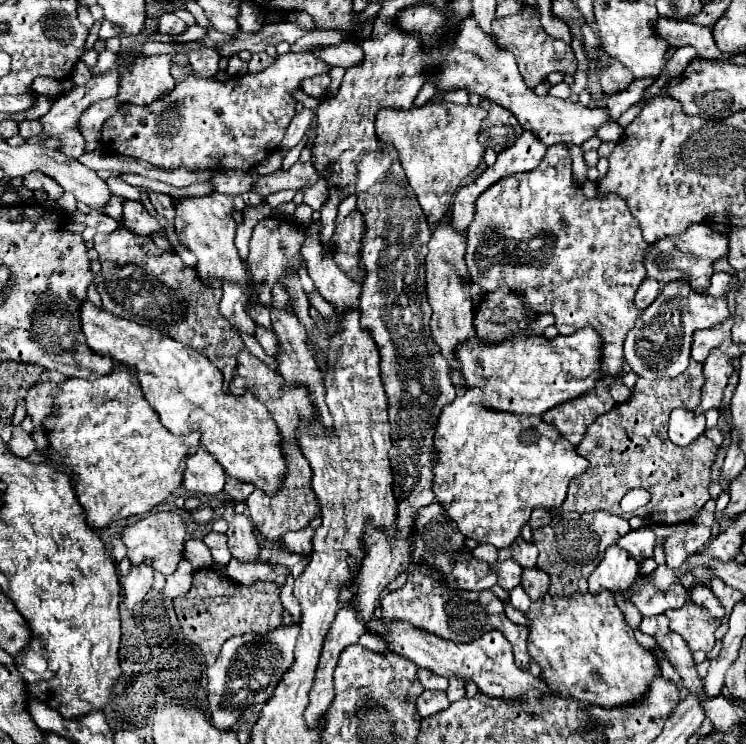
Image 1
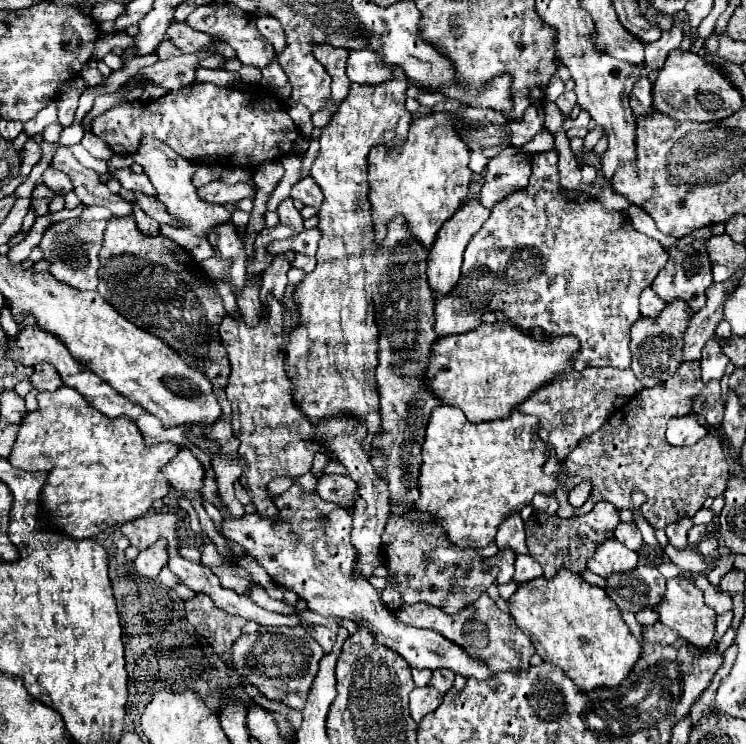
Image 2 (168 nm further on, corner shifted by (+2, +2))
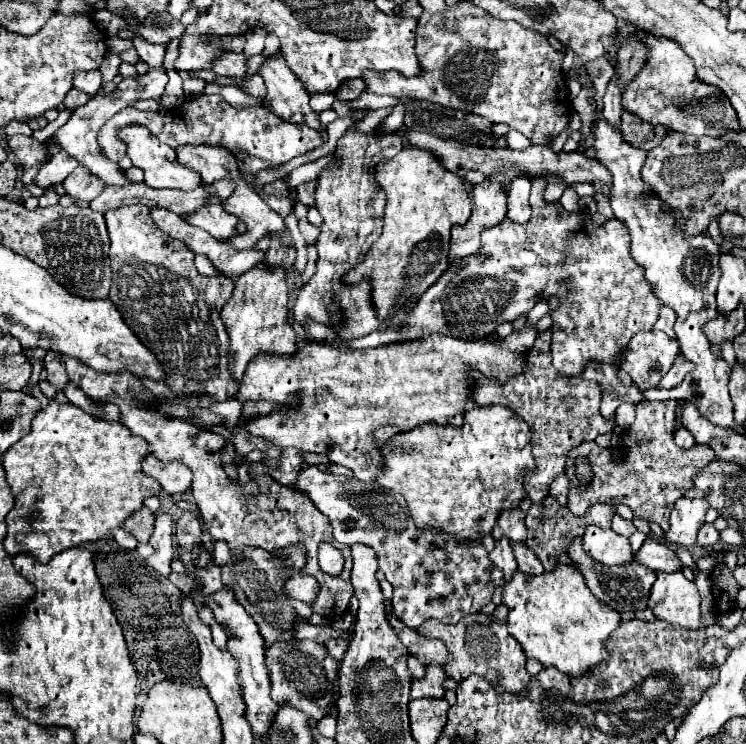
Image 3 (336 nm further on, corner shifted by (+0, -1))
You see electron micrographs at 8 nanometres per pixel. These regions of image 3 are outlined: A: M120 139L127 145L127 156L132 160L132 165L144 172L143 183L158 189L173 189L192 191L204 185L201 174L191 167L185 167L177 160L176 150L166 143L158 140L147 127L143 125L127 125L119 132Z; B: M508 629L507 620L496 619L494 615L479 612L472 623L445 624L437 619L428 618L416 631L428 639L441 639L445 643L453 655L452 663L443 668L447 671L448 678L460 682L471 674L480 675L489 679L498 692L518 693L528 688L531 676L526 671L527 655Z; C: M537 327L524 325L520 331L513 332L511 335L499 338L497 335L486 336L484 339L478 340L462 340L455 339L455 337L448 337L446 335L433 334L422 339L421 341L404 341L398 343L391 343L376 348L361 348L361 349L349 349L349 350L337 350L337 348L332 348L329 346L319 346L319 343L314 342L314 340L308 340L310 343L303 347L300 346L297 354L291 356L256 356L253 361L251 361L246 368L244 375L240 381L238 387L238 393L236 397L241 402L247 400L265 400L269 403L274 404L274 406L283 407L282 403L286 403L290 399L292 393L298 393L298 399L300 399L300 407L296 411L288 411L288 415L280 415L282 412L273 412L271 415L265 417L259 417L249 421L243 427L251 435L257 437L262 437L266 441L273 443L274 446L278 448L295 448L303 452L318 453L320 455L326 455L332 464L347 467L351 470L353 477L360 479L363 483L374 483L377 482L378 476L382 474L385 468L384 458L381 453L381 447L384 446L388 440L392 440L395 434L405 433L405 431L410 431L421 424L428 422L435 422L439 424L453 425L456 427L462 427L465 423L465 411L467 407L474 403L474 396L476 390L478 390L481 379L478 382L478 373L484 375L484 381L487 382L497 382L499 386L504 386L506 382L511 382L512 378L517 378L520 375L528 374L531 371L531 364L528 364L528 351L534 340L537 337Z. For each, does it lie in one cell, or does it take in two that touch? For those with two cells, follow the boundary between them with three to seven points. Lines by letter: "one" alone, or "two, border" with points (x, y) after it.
A: one
B: one
C: one

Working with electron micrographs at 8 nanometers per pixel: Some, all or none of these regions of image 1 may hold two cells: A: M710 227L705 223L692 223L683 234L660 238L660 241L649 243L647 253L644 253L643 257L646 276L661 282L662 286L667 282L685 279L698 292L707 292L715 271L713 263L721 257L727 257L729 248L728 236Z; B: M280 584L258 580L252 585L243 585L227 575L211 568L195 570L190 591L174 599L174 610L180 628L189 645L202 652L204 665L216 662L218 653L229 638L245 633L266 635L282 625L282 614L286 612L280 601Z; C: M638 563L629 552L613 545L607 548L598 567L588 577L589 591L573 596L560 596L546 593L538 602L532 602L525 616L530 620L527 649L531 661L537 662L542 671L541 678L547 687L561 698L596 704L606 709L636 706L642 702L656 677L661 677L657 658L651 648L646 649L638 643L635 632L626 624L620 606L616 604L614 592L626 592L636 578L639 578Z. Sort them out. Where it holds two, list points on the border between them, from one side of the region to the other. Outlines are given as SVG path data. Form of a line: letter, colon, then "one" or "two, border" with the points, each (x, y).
A: one
B: one
C: two, border (589, 590), (594, 594), (601, 588), (604, 588), (613, 593)

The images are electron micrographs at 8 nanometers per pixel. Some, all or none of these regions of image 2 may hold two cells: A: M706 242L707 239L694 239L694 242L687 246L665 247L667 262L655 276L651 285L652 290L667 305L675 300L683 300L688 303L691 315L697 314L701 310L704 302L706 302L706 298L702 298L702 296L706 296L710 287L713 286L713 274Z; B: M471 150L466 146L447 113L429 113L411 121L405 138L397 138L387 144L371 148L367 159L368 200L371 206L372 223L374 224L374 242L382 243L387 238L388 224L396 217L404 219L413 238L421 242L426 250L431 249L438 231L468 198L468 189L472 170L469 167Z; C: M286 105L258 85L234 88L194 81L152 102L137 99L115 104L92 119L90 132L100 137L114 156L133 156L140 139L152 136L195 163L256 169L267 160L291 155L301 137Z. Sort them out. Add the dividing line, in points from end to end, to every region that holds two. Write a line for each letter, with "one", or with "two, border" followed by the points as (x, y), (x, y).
A: one
B: one
C: one

